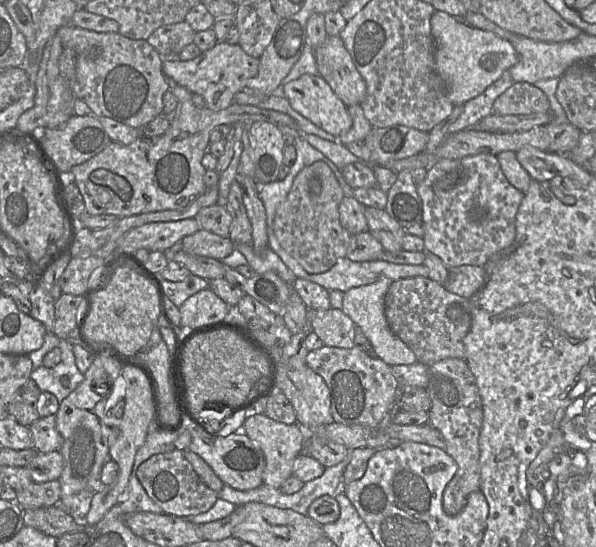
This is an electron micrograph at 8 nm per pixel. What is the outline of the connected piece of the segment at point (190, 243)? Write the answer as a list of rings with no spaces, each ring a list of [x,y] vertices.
[[[204,229],[185,236],[180,242],[186,253],[217,260],[227,257],[234,249],[234,243],[229,237],[222,237]]]

